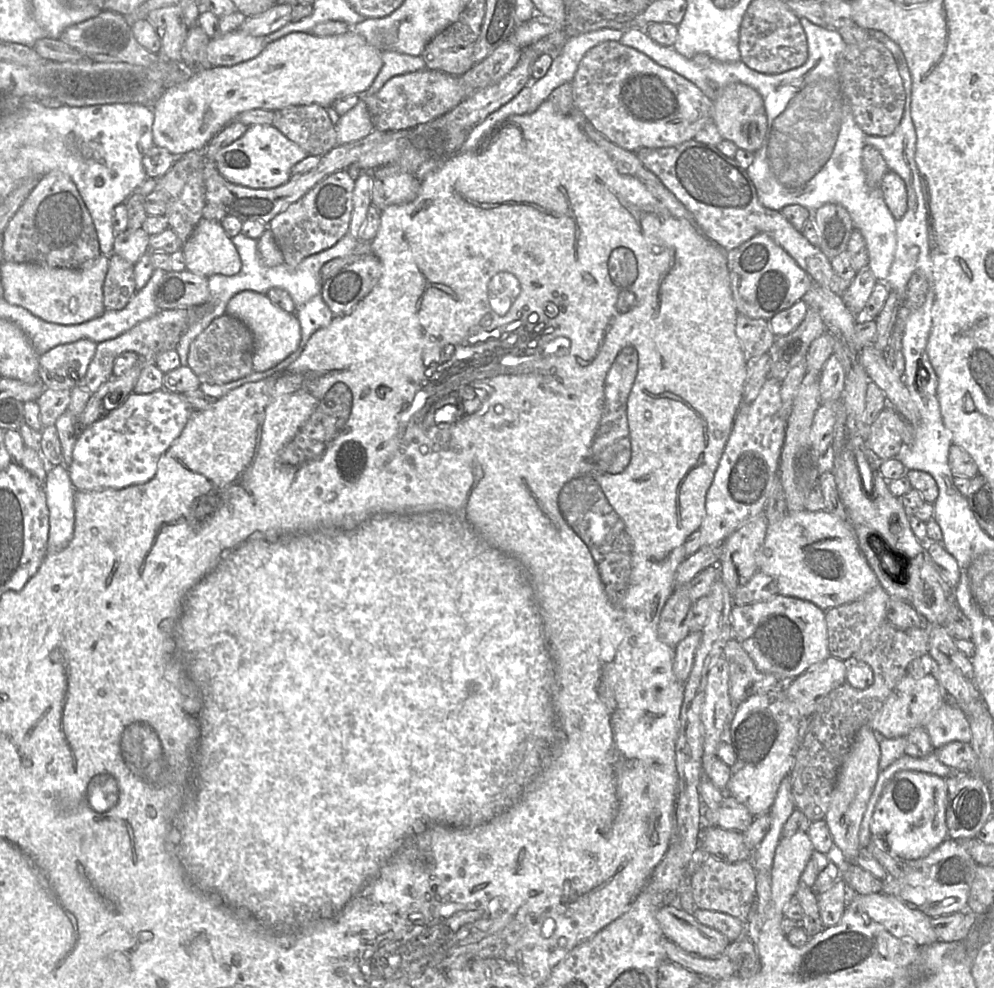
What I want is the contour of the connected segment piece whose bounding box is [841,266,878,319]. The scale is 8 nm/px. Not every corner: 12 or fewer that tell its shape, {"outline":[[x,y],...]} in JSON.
{"outline":[[869,266],[841,296],[858,319],[877,281]]}

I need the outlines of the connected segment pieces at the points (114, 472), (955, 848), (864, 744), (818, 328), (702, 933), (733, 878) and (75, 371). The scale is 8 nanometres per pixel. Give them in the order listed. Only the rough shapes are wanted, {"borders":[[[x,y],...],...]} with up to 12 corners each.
{"borders":[[[132,392],[80,428],[76,490],[149,481],[192,406]],[[947,838],[882,893],[933,918],[967,909],[977,863]],[[857,732],[823,818],[847,862],[878,779],[880,742]],[[808,307],[769,350],[768,378],[782,383],[826,326]],[[678,905],[656,913],[663,934],[704,958],[731,942]],[[706,856],[691,886],[698,908],[748,921],[756,899],[750,860]],[[80,339],[39,355],[45,388],[72,390],[96,346]]]}

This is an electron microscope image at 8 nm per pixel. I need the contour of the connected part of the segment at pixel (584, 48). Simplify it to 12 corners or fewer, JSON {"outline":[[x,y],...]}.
{"outline":[[602,28],[570,37],[559,54],[560,84],[571,82],[585,54],[626,30]]}

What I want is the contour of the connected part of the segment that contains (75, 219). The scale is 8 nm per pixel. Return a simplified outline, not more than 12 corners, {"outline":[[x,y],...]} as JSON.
{"outline":[[42,176],[3,262],[80,269],[101,255],[72,179]]}

